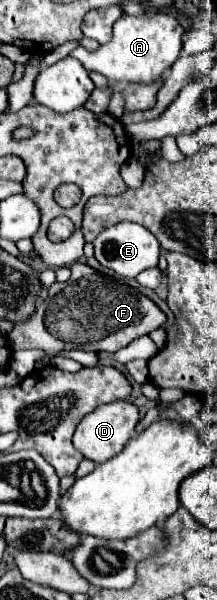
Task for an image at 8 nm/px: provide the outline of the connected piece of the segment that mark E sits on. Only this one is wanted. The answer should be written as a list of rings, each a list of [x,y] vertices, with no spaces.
[[[121,221],[121,223],[111,225],[109,229],[103,229],[103,233],[95,237],[93,247],[95,247],[95,259],[103,267],[115,271],[121,277],[137,277],[143,269],[157,267],[159,253],[161,253],[157,239],[145,227],[131,221]]]

